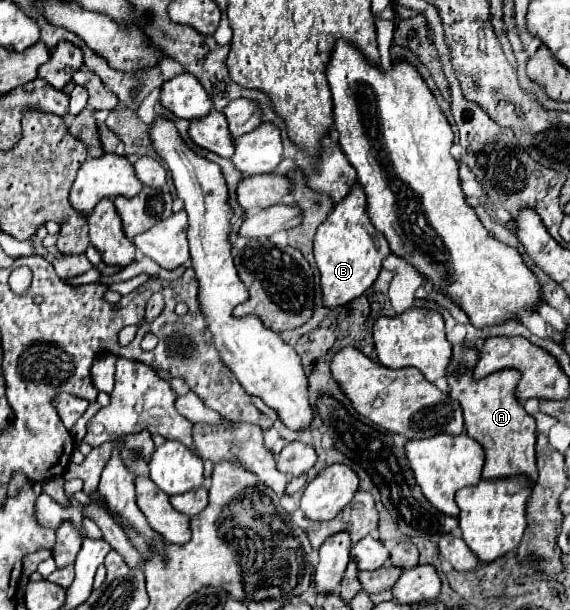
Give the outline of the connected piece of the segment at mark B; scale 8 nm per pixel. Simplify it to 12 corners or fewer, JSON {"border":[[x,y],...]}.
{"border":[[359,182],[315,234],[325,306],[361,296],[391,254]]}

